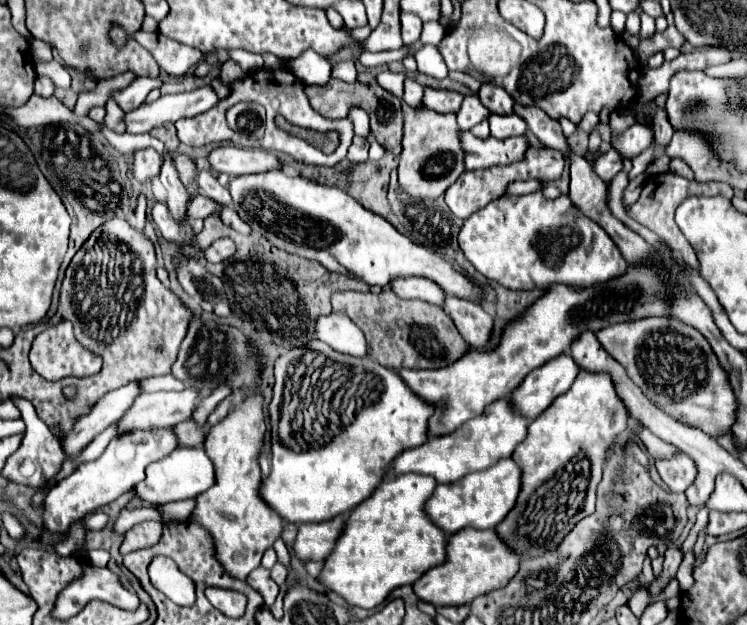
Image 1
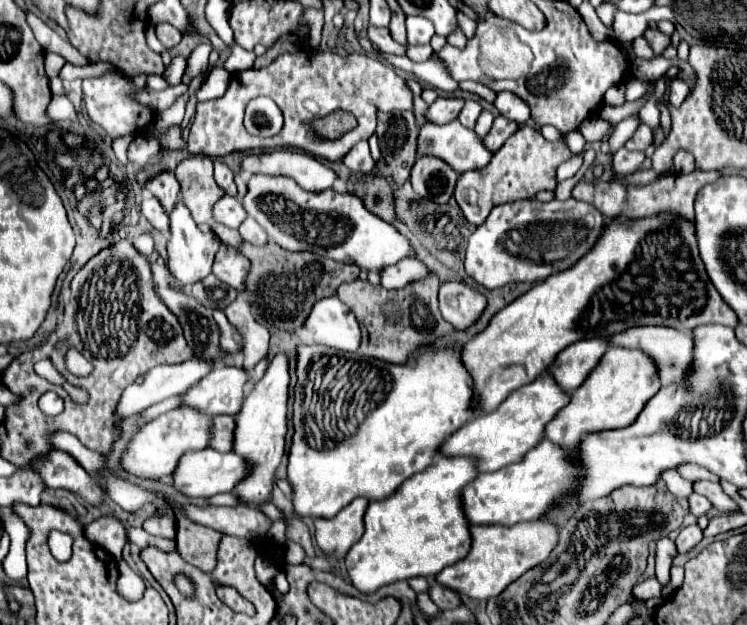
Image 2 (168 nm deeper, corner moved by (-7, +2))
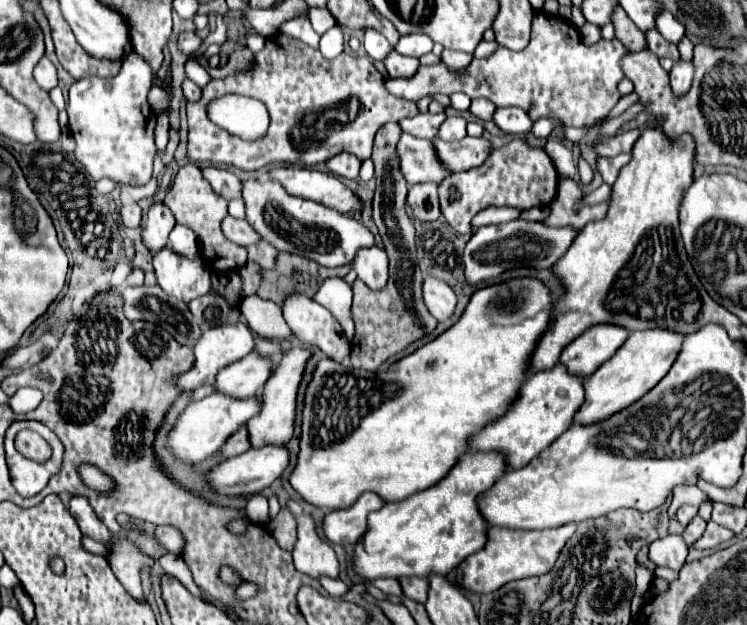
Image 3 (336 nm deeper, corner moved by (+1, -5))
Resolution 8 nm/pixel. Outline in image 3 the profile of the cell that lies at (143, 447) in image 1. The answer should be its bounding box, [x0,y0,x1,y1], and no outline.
[169,391,263,463]

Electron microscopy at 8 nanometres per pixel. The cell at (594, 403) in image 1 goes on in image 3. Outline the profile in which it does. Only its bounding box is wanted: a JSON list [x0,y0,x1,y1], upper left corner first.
[575,329,685,423]

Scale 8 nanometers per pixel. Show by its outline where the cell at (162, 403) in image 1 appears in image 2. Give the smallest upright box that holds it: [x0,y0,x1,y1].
[181,366,249,414]

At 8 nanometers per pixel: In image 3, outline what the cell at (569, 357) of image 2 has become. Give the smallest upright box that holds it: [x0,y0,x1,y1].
[559,325,629,377]

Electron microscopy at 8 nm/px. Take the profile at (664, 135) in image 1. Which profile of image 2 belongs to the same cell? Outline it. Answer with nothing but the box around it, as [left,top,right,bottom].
[669,80,689,108]

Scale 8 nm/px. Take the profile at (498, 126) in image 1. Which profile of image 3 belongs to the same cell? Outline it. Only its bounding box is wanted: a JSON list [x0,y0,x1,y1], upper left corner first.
[433,137,491,173]

